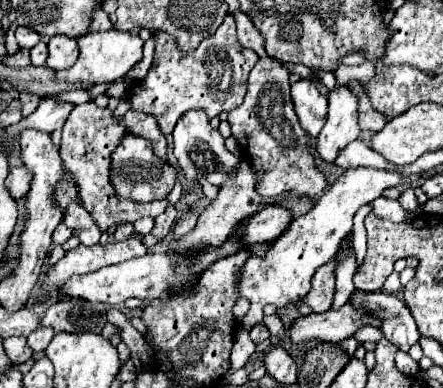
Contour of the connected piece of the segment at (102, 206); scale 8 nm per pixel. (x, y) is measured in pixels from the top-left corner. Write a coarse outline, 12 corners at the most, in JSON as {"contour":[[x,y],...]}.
{"contour":[[95,102],[63,126],[63,164],[101,232],[159,216],[167,200],[115,194],[111,152],[129,132]]}

